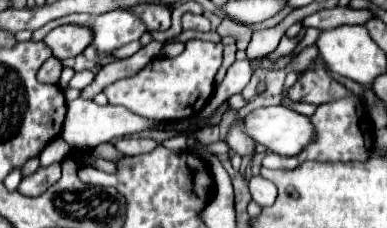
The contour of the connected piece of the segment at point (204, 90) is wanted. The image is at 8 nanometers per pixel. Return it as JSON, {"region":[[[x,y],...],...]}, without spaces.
{"region":[[[190,39],[190,41],[186,41],[186,49],[178,57],[174,57],[174,59],[156,57],[134,77],[118,79],[112,85],[108,85],[108,89],[104,89],[104,93],[112,105],[122,105],[136,115],[166,121],[166,123],[182,121],[182,119],[190,119],[190,117],[198,115],[204,109],[204,105],[208,103],[208,99],[214,91],[214,75],[220,69],[220,65],[222,65],[222,43]]]}

